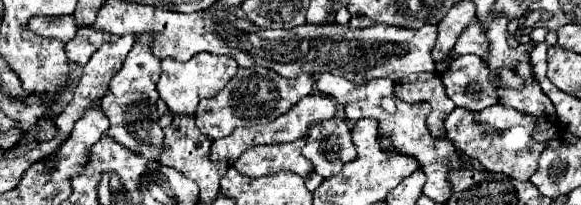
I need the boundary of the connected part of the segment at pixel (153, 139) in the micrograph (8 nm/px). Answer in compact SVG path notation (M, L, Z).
M141 33L135 37L133 49L129 51L123 67L111 77L107 93L101 99L101 107L105 109L105 115L111 121L111 127L107 133L117 143L149 157L151 161L157 161L157 157L161 153L161 137L163 137L163 129L157 125L159 93L155 89L157 77L161 73L161 67L159 67L161 59L153 55L151 43L153 43L153 33Z

